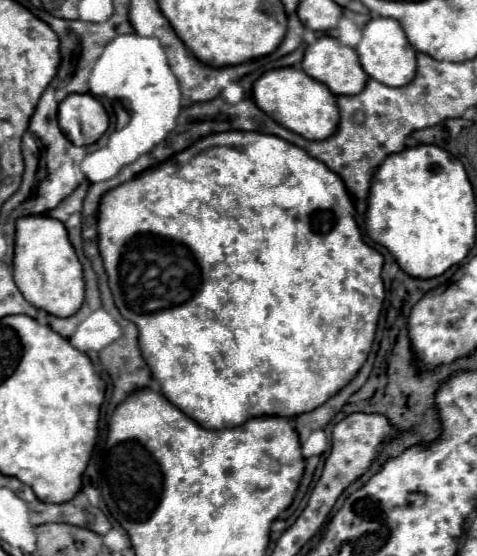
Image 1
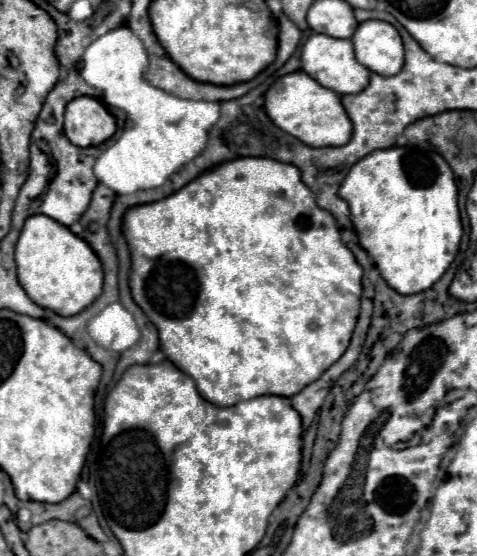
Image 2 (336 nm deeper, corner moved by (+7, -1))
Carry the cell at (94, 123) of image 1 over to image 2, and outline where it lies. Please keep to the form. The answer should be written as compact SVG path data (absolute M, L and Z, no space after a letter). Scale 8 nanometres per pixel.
M80 96L66 106L64 134L74 146L98 146L116 132L116 118L96 98Z

